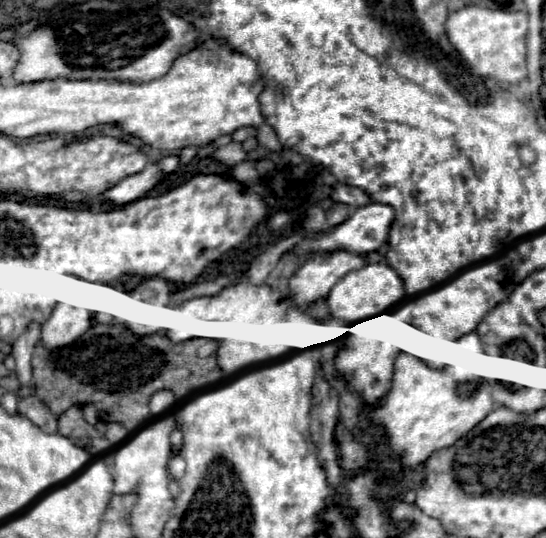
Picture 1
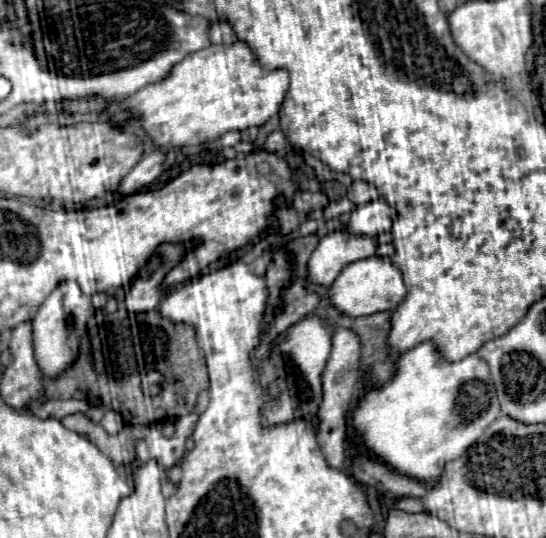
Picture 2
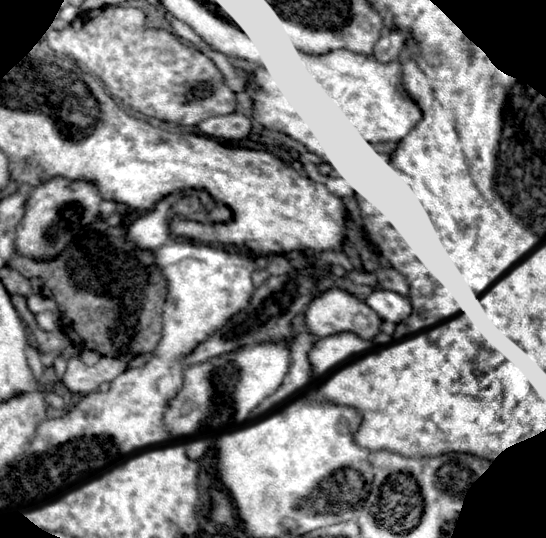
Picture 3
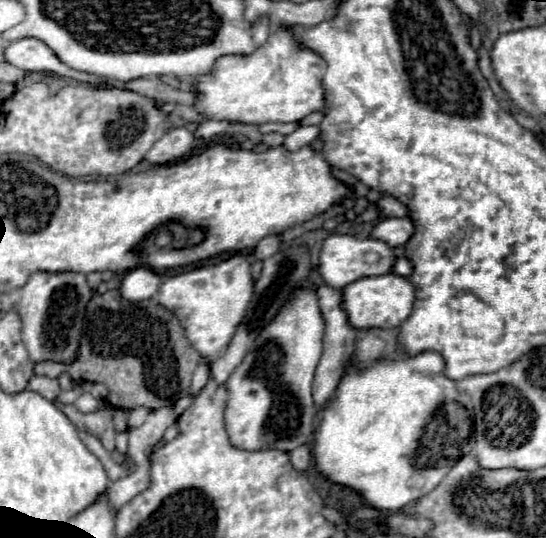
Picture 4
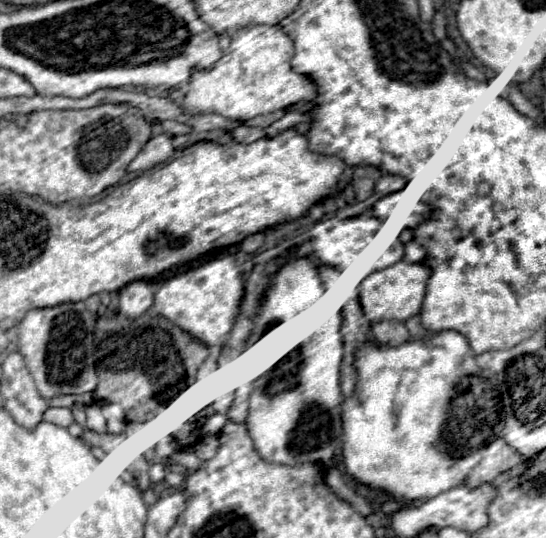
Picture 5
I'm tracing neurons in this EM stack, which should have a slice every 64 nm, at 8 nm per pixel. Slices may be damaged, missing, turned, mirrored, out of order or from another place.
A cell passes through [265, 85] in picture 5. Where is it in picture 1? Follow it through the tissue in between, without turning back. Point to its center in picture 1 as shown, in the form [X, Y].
[210, 94]

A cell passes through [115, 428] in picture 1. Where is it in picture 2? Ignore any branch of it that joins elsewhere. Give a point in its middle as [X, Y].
[112, 422]

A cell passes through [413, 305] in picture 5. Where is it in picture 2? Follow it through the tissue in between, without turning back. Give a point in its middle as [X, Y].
[374, 285]

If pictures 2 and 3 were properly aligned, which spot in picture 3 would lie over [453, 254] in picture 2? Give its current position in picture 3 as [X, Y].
[417, 354]

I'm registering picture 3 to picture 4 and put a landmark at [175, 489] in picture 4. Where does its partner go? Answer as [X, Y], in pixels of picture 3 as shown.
[90, 438]

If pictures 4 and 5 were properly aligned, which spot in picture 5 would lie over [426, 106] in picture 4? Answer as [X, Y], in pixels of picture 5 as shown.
[395, 79]

